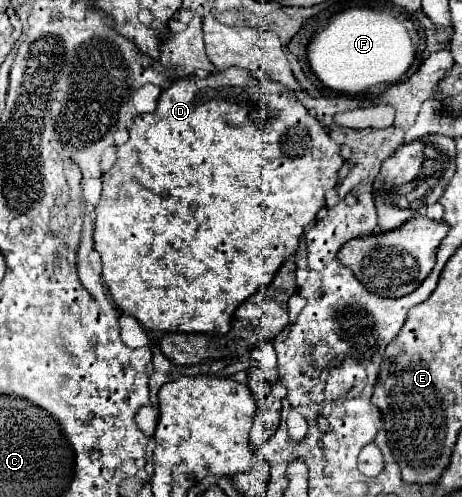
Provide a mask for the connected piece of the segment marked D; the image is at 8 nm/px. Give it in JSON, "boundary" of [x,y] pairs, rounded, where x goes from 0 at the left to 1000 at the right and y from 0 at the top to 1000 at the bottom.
{"boundary":[[[496,137],[478,149],[452,149],[448,157],[405,153],[370,165],[348,185],[335,225],[301,229],[292,237],[279,258],[279,282],[258,294],[249,330],[223,350],[223,386],[206,414],[206,503],[219,511],[223,567],[232,571],[249,616],[292,636],[327,668],[491,672],[509,620],[530,608],[539,592],[578,575],[604,535],[639,511],[660,455],[682,443],[686,423],[703,414],[703,386],[729,374],[738,334],[742,318],[734,294],[712,282],[699,254],[669,233],[639,185],[604,165],[552,157],[530,137]]]}

